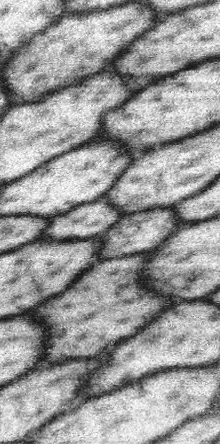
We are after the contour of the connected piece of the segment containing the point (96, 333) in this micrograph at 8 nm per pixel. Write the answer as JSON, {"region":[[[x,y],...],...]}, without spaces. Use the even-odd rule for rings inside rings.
{"region":[[[139,256],[99,260],[65,292],[29,311],[45,323],[49,340],[45,342],[43,359],[53,366],[66,360],[99,356],[119,342],[135,336],[141,328],[161,316],[161,312],[171,306],[171,298],[147,290],[145,282],[141,282],[143,278],[135,278],[143,264],[145,262]]]}

